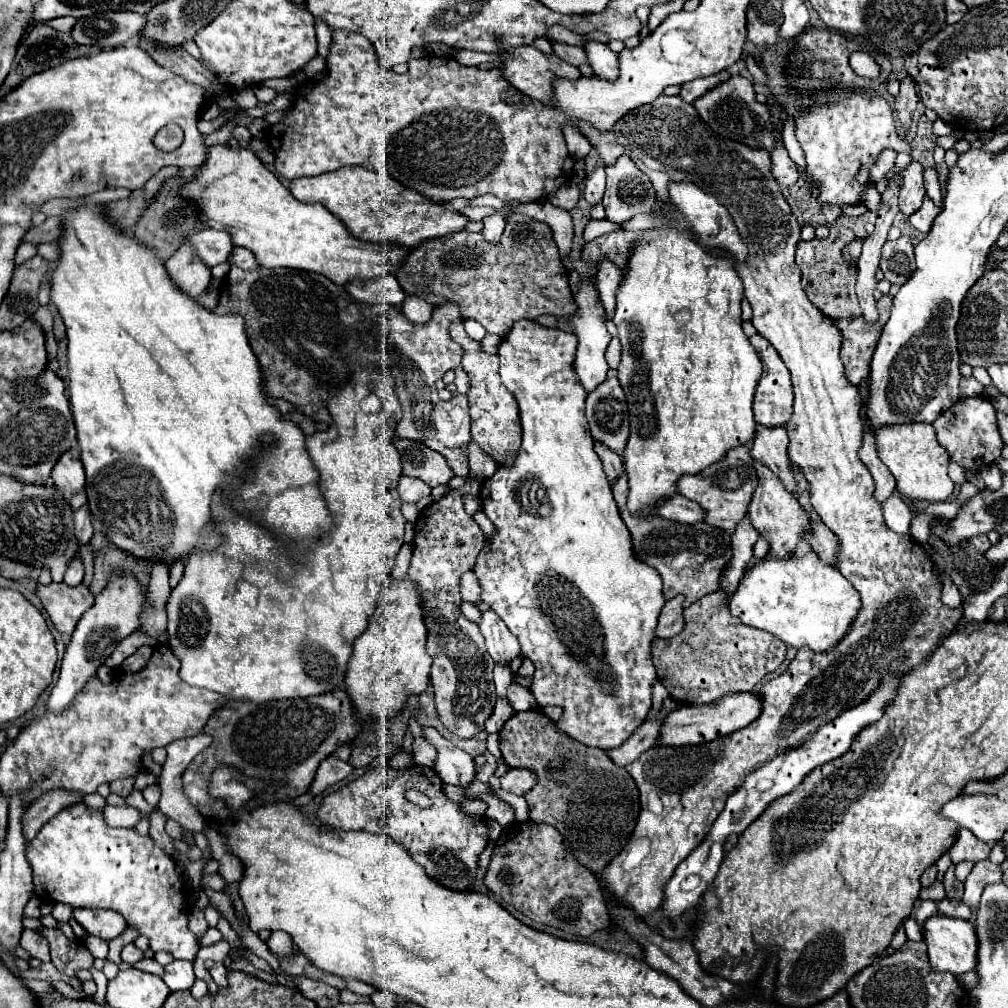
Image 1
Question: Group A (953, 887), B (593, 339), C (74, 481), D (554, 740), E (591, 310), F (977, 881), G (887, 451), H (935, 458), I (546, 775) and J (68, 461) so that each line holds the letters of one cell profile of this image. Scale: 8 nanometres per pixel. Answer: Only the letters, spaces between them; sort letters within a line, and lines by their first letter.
A
B E
C J
D I
F
G H

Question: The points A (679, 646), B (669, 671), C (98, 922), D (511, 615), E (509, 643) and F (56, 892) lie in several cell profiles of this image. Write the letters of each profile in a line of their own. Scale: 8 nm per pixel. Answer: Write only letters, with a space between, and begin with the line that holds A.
A B
C
D
E
F

